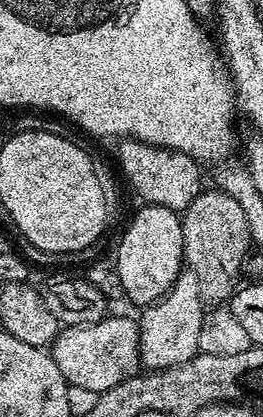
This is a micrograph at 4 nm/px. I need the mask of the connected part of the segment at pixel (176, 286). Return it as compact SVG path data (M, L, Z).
M184 269L174 280L172 288L162 300L147 306L139 316L138 353L141 366L148 371L170 369L198 353L200 328L206 312L198 277L192 270Z

